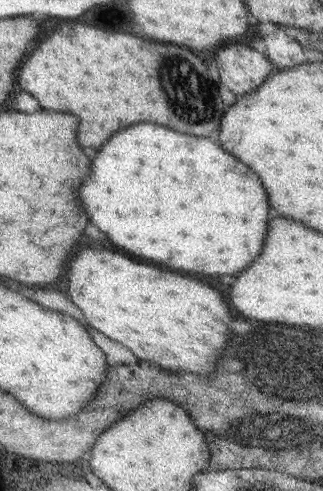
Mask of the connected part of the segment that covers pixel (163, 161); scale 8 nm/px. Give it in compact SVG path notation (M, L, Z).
M135 124L135 126L129 126L129 128L115 132L99 148L99 152L93 156L89 176L85 176L85 180L79 188L79 196L81 196L85 212L89 214L89 220L97 228L101 228L117 248L123 248L125 252L135 254L139 260L145 260L145 262L151 262L157 266L167 266L171 270L185 270L185 272L201 272L201 274L235 274L235 272L241 272L263 250L263 240L265 240L267 222L269 222L267 194L265 194L261 180L255 176L255 172L251 172L245 164L235 160L235 156L227 154L219 144L215 144L211 140L197 138L197 136L185 136L185 134L179 134L175 130L169 130L169 128L163 128L157 124Z

